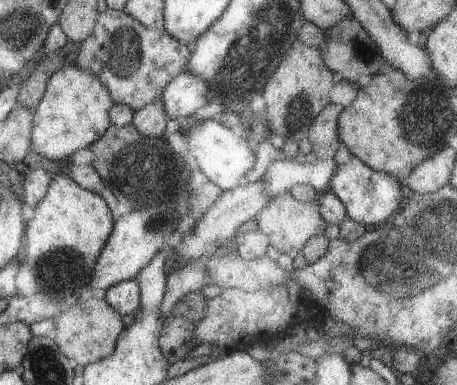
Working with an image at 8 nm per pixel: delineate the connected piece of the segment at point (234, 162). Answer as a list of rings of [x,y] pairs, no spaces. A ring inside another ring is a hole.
[[[210,119],[200,122],[188,134],[188,148],[204,176],[222,190],[230,190],[245,181],[245,175],[255,164],[255,153],[235,124],[224,125],[221,119]]]

